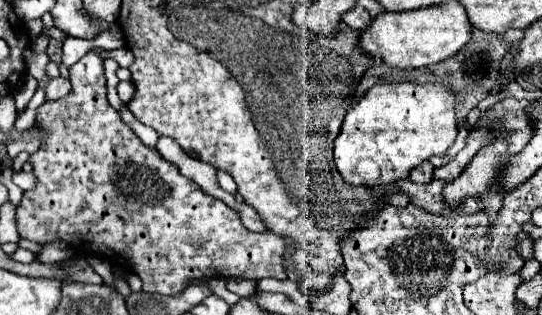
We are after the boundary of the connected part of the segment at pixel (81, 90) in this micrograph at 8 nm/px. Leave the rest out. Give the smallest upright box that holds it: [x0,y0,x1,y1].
[17,51,287,295]

